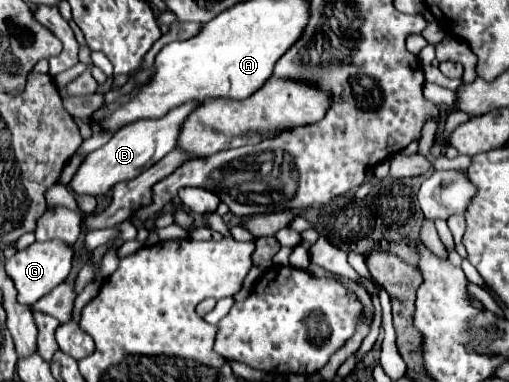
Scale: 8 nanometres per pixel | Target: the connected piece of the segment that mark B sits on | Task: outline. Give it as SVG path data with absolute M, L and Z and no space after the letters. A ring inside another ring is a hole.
M188 102L186 106L180 106L178 110L172 110L170 114L166 114L166 118L158 118L154 122L150 122L150 120L130 122L130 126L120 128L102 148L90 152L84 158L84 162L80 164L80 168L76 170L76 174L72 176L68 186L76 194L100 196L100 194L108 194L108 190L114 184L142 174L142 170L148 170L154 162L158 162L162 156L166 156L168 152L174 150L180 124L190 114L190 110L196 106L198 106L198 102Z

